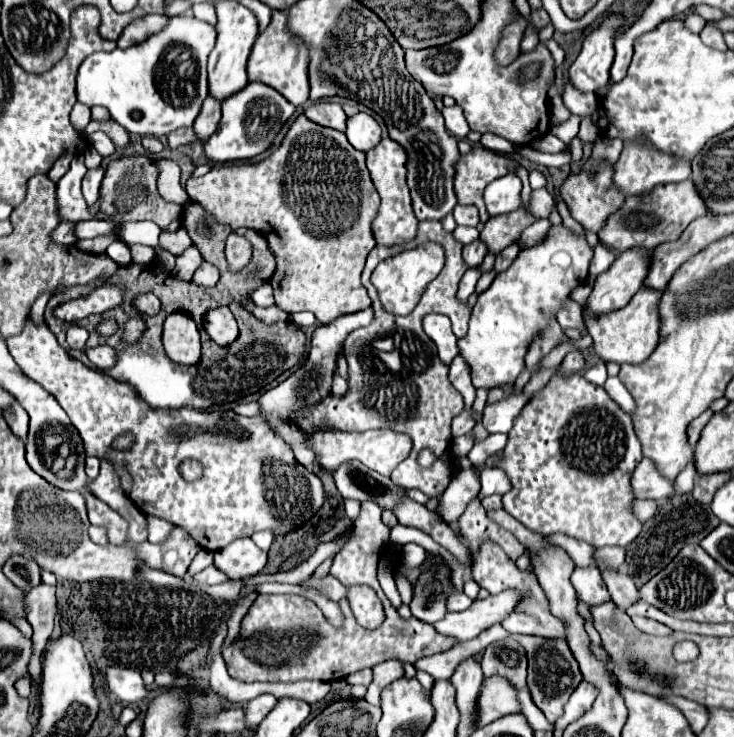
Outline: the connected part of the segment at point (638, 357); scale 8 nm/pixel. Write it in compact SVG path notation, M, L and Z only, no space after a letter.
M643 286L625 308L603 314L597 320L587 320L587 330L589 336L593 338L595 356L599 356L603 362L615 364L645 362L659 342L659 312L657 312L659 298L661 298L659 290L649 290Z

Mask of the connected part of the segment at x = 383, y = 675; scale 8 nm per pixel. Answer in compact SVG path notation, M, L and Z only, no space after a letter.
M387 660L387 662L381 662L381 664L373 666L371 670L373 670L373 680L369 684L369 690L367 690L367 696L365 698L371 704L379 704L381 688L385 688L393 680L397 680L397 676L403 674L403 668L401 668L401 664L397 660Z

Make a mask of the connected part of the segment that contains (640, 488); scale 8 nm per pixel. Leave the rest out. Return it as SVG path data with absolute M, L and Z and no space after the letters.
M641 460L631 474L631 488L635 498L667 498L673 492L673 484L655 472L651 460Z

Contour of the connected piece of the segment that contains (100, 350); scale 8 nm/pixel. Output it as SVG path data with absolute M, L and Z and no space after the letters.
M107 345L97 346L85 351L89 360L100 370L107 370L117 363L115 349Z

